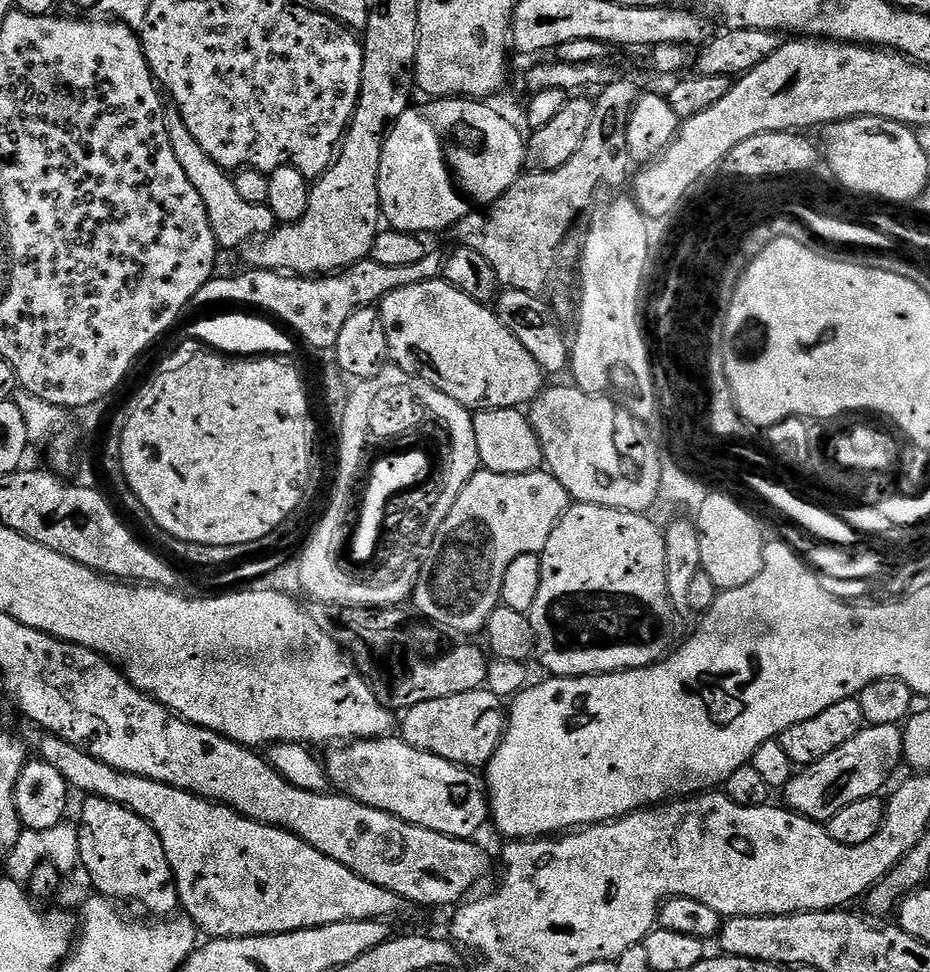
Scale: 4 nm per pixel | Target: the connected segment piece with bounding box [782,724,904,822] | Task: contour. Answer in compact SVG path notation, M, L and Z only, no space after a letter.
M874 724L865 726L860 729L858 734L854 734L854 738L850 738L850 742L846 742L846 746L838 746L838 750L832 751L831 754L826 754L826 758L801 767L793 775L792 781L782 789L782 796L784 796L785 800L783 800L783 803L791 811L806 817L807 820L826 822L830 818L834 818L834 814L838 814L838 810L843 810L845 806L850 806L850 802L858 802L858 798L870 798L883 793L882 790L884 783L888 780L888 775L896 767L901 767L903 755L904 734L897 725Z

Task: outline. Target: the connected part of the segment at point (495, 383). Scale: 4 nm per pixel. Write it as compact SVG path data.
M443 278L439 280L431 280L430 282L418 282L414 286L406 286L402 290L394 290L394 294L386 294L386 298L380 301L378 311L382 318L382 326L386 326L386 342L388 343L388 358L393 365L400 367L412 376L419 376L426 383L432 384L443 394L448 394L454 398L454 402L458 402L469 411L477 412L486 409L508 409L519 408L531 405L546 388L545 373L540 371L538 362L534 362L534 358L530 358L530 350L526 350L526 346L522 346L522 342L518 342L518 338L514 338L514 334L510 334L510 330L506 330L506 326L502 326L502 322L497 318L495 311L487 304L479 304L474 302L474 298L470 298L466 294L462 294L462 290L458 290L454 286L450 286Z

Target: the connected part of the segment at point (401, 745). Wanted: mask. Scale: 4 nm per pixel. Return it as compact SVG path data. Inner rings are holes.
M373 738L370 740L353 740L351 742L345 743L343 746L336 746L331 749L332 752L328 756L328 764L326 760L326 776L329 781L333 780L334 783L337 784L339 791L343 793L345 796L351 796L353 800L357 800L358 802L362 802L366 806L370 806L371 808L377 808L378 810L382 810L383 812L390 813L391 816L397 816L398 818L402 818L406 822L410 822L414 826L422 826L426 830L434 830L438 834L442 834L443 836L449 836L450 838L458 838L459 840L472 840L475 837L475 832L479 830L480 827L483 826L484 823L489 823L490 820L490 805L488 802L488 794L486 791L486 784L483 779L480 780L475 771L471 768L463 767L459 764L455 764L454 762L450 762L446 758L438 758L434 754L430 754L429 752L423 752L422 750L418 750L414 746L410 746L403 740L402 738L395 738L396 740L392 740L393 738Z

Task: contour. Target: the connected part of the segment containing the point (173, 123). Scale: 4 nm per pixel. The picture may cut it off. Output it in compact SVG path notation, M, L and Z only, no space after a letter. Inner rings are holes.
M175 110L169 111L166 119L168 122L168 133L170 134L170 146L174 146L174 158L178 158L186 178L190 178L190 186L194 186L194 190L198 190L198 194L202 194L204 205L206 206L206 214L210 218L210 230L214 230L214 238L217 245L221 249L236 247L239 249L249 242L255 242L275 232L278 227L276 215L270 211L267 204L246 202L238 195L238 189L234 186L232 176L225 169L220 168L218 162L214 162L214 158L210 158L210 154L206 154L206 150L202 150L202 146L198 146L198 138L194 138L194 134L190 134L190 130L186 130L180 113Z

